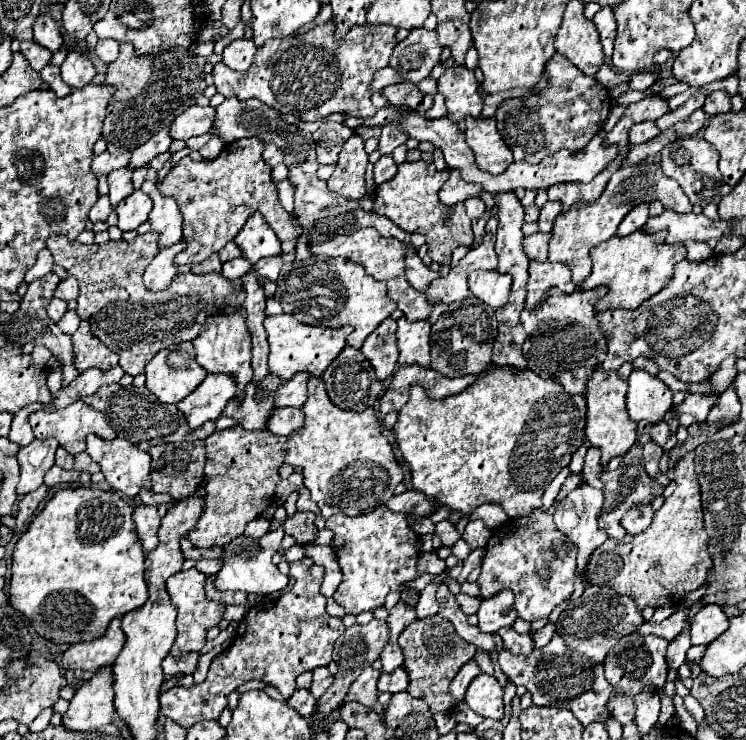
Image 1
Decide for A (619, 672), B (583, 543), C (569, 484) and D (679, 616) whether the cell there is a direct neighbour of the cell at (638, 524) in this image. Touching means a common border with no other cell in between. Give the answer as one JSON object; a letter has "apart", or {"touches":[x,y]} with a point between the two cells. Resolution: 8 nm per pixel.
{"A":"apart","B":"apart","C":"apart","D":"apart"}

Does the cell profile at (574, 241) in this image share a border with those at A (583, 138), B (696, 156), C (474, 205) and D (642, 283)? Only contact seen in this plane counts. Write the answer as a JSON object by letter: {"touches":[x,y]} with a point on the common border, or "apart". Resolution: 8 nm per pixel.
{"A":"apart","B":{"touches":[676,182]},"C":"apart","D":{"touches":[591,258]}}

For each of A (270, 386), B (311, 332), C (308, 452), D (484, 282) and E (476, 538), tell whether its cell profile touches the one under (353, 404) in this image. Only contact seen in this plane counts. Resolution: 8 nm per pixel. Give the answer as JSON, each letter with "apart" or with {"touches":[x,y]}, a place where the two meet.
{"A":"apart","B":{"touches":[333,360]},"C":{"touches":[340,407]},"D":"apart","E":"apart"}

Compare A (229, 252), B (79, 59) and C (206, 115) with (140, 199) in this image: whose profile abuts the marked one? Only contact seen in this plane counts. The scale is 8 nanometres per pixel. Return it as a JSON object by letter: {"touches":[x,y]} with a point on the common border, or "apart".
{"A":"apart","B":"apart","C":"apart"}

